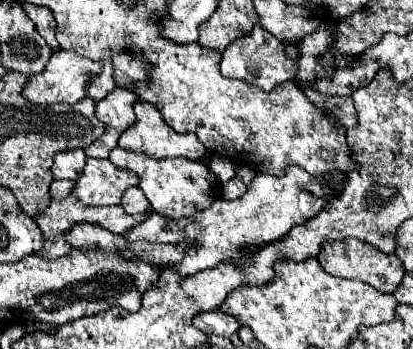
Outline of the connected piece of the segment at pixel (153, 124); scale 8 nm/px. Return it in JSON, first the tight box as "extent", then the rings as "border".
{"extent":[119,100,207,160],"border":[[[137,100],[135,102],[135,114],[137,114],[137,122],[135,126],[129,126],[129,130],[125,130],[125,134],[121,134],[119,138],[119,148],[123,150],[131,150],[131,152],[143,152],[143,154],[149,154],[149,158],[189,158],[189,160],[203,160],[207,150],[205,146],[201,146],[199,138],[195,134],[177,134],[173,132],[165,120],[161,118],[161,112],[157,112],[153,108],[153,104],[147,104],[147,102],[141,102]]]}

